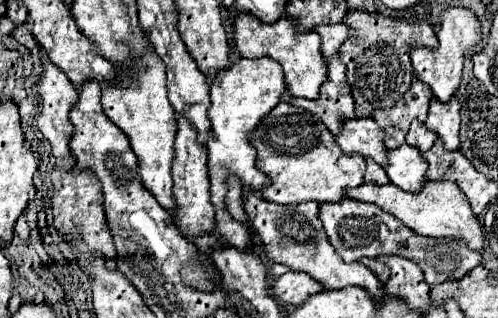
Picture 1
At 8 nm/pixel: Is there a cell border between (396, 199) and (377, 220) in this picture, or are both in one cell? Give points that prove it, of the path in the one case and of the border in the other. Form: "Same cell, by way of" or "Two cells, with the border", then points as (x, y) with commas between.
Two cells, with the border (345, 197), (379, 206), (384, 212), (398, 218), (404, 226), (411, 228), (416, 234), (434, 238), (457, 238), (458, 240), (464, 240), (464, 242)

